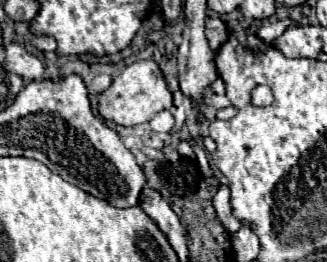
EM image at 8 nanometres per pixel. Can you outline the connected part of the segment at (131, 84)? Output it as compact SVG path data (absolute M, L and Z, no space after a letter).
M138 60L130 66L126 66L110 84L108 90L104 90L98 96L98 114L106 120L112 120L120 126L136 126L152 120L158 112L168 110L173 103L172 94L164 82L164 76L154 60Z

